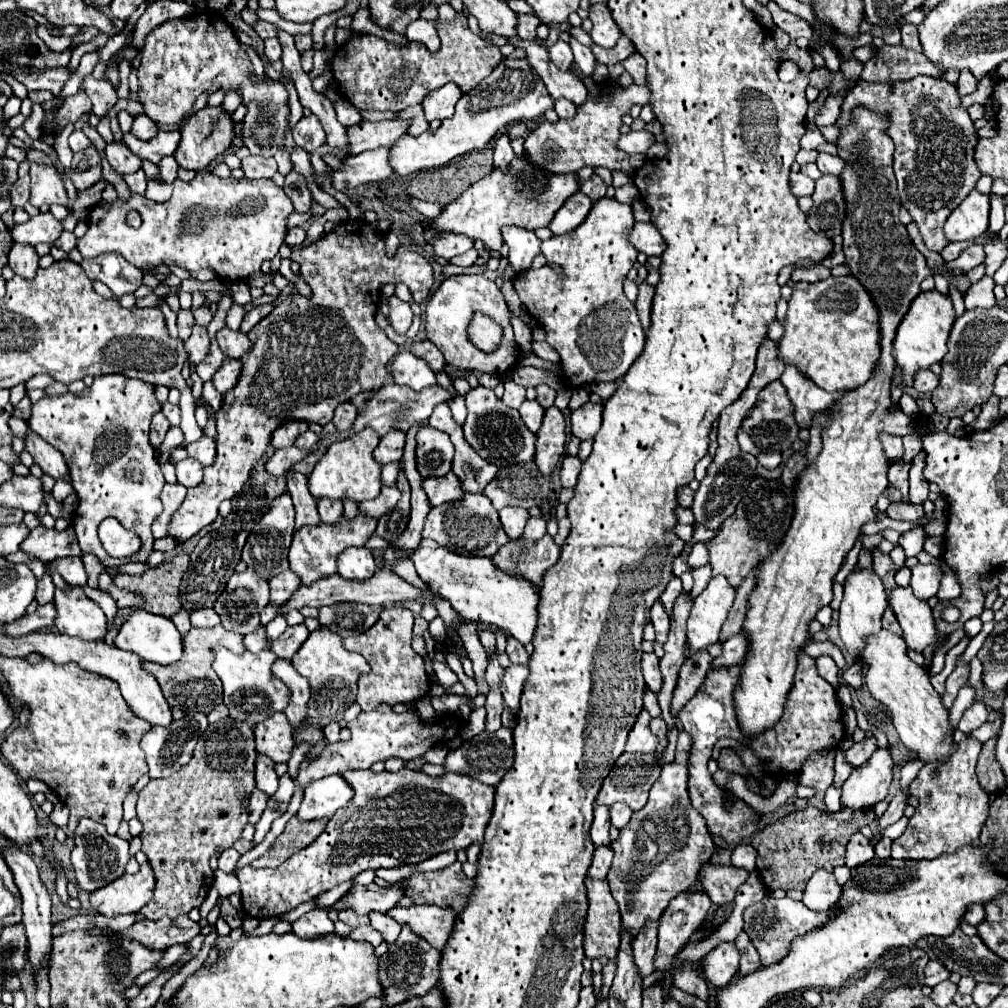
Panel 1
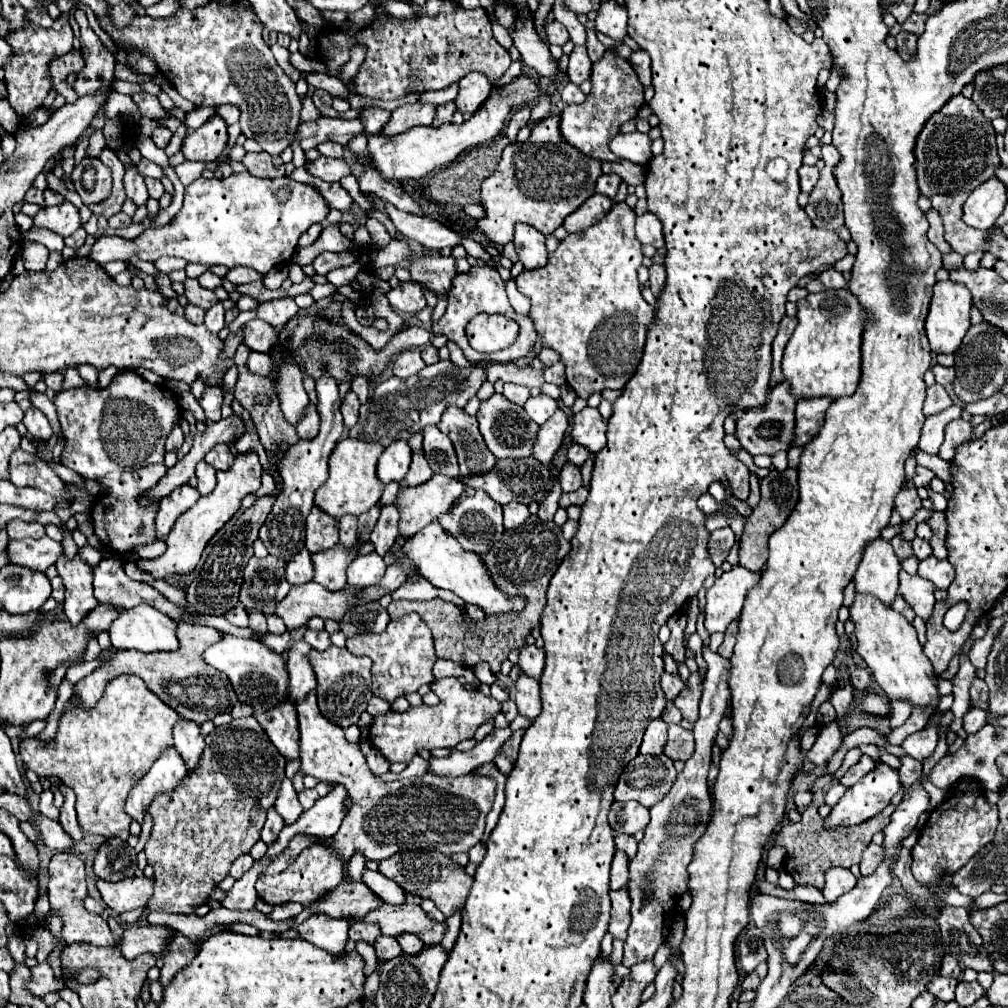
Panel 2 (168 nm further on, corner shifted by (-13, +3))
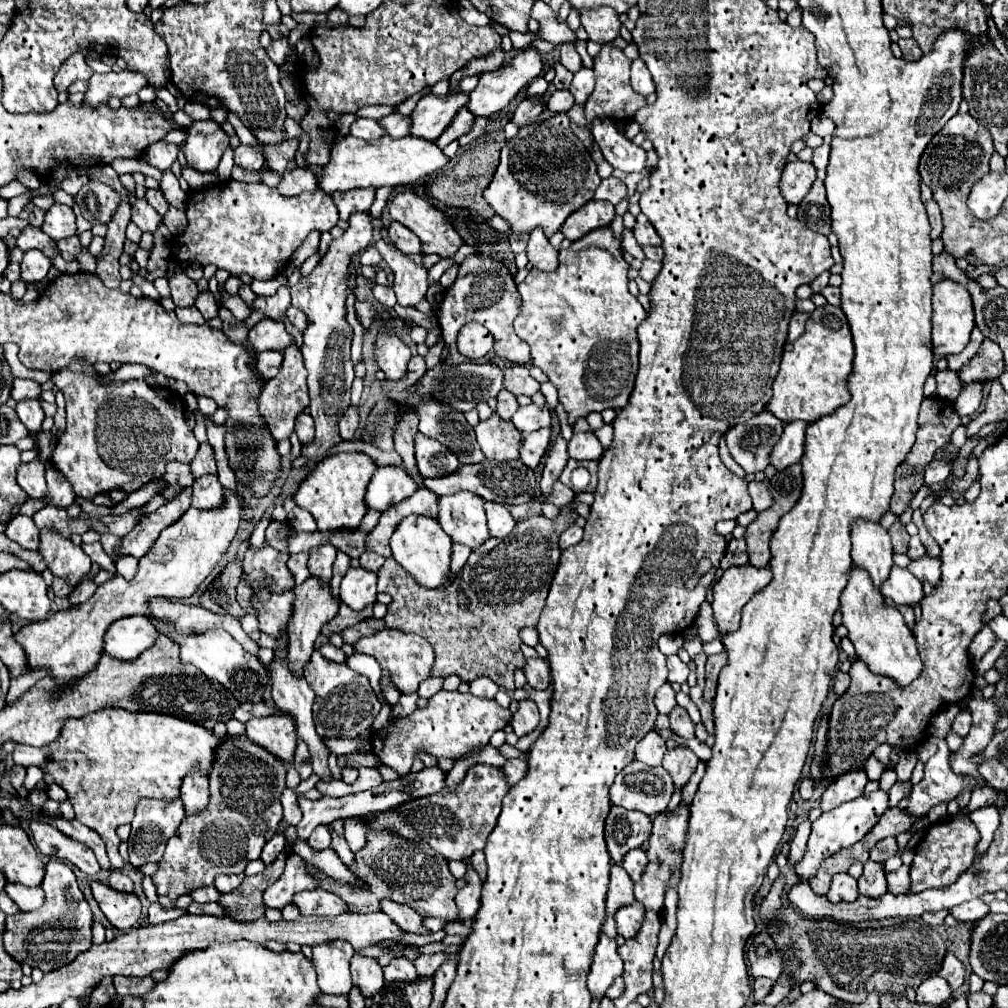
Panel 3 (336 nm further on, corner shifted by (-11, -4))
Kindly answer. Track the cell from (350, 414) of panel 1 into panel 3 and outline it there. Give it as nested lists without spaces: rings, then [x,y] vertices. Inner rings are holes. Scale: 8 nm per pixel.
[[[351,405],[345,415],[341,417],[339,421],[339,433],[341,433],[341,439],[343,441],[351,441],[355,437],[355,431],[359,427],[359,411],[355,405]]]

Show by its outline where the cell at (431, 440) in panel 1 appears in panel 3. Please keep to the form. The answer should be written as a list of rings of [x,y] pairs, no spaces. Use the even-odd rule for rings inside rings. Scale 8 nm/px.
[[[427,435],[415,437],[415,459],[423,477],[451,475],[459,467],[457,457],[445,445]]]

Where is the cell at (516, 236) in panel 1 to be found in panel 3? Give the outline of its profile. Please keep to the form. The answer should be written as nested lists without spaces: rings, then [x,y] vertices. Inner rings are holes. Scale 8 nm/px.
[[[541,229],[531,231],[525,251],[527,251],[529,263],[539,271],[553,271],[559,265],[557,251],[549,245],[549,239],[543,235]]]

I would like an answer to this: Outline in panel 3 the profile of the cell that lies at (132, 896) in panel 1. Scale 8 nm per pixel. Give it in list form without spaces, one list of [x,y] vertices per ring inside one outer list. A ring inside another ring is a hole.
[[[97,881],[91,883],[91,889],[95,901],[113,927],[117,927],[119,931],[127,931],[137,923],[141,915],[141,901],[135,893],[121,893]]]

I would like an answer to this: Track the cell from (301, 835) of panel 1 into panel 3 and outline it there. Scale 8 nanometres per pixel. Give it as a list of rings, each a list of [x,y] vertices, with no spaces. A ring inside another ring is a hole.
[[[283,851],[273,863],[269,863],[263,873],[245,877],[245,881],[235,891],[221,895],[219,905],[223,905],[229,911],[231,919],[255,921],[263,917],[265,905],[261,903],[261,895],[269,885],[273,885],[281,877],[285,869],[285,859],[287,859],[287,851]]]

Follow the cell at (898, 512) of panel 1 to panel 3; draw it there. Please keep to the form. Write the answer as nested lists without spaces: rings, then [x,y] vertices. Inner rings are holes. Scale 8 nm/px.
[[[927,397],[921,405],[921,413],[919,413],[919,431],[917,431],[917,441],[911,449],[911,453],[907,455],[907,459],[897,467],[895,473],[895,493],[891,499],[891,511],[899,517],[911,503],[911,499],[915,497],[915,493],[923,487],[923,471],[925,467],[931,463],[931,457],[935,453],[937,447],[945,445],[951,437],[951,433],[955,431],[955,427],[961,423],[959,415],[953,409],[953,403],[943,401],[939,397]]]

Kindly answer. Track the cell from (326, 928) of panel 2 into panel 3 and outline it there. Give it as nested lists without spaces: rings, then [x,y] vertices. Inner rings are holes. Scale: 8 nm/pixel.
[[[335,939],[329,943],[319,943],[313,947],[313,963],[317,969],[317,981],[323,993],[331,995],[347,995],[353,987],[349,973],[349,959],[353,955],[353,947],[343,939]]]

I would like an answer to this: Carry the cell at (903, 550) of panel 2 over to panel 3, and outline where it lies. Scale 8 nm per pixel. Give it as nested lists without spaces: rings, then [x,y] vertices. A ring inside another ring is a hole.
[[[897,521],[891,529],[889,529],[891,541],[893,541],[893,549],[895,553],[907,553],[907,543],[909,543],[909,533],[905,531],[905,527]]]

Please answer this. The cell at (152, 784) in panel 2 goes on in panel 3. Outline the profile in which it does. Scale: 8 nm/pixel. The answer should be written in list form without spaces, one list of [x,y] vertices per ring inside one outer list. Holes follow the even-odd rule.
[[[141,799],[137,803],[137,809],[135,809],[135,815],[133,815],[133,821],[131,821],[131,837],[129,837],[129,861],[139,867],[147,861],[153,861],[157,863],[165,851],[165,843],[169,837],[175,835],[175,829],[179,827],[181,819],[185,815],[185,809],[183,809],[183,803],[181,799],[173,799],[173,803],[161,803],[161,799]]]

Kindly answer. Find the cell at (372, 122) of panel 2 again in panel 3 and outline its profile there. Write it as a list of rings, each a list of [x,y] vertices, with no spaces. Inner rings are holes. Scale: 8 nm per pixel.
[[[391,113],[391,115],[385,115],[379,119],[381,127],[385,127],[385,133],[393,139],[401,139],[401,137],[407,137],[409,135],[409,117],[403,117],[399,113]]]

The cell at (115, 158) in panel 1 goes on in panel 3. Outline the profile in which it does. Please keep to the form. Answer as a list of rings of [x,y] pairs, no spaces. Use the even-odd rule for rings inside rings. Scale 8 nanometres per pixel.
[[[137,199],[131,207],[131,221],[141,229],[141,231],[151,231],[155,233],[157,225],[161,223],[161,215],[147,203],[147,199]]]

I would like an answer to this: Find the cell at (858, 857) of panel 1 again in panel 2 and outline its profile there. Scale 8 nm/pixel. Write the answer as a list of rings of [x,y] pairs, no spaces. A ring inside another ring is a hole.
[[[869,844],[863,852],[863,858],[859,862],[861,866],[861,876],[869,876],[875,872],[875,868],[883,862],[883,848],[877,844]]]

